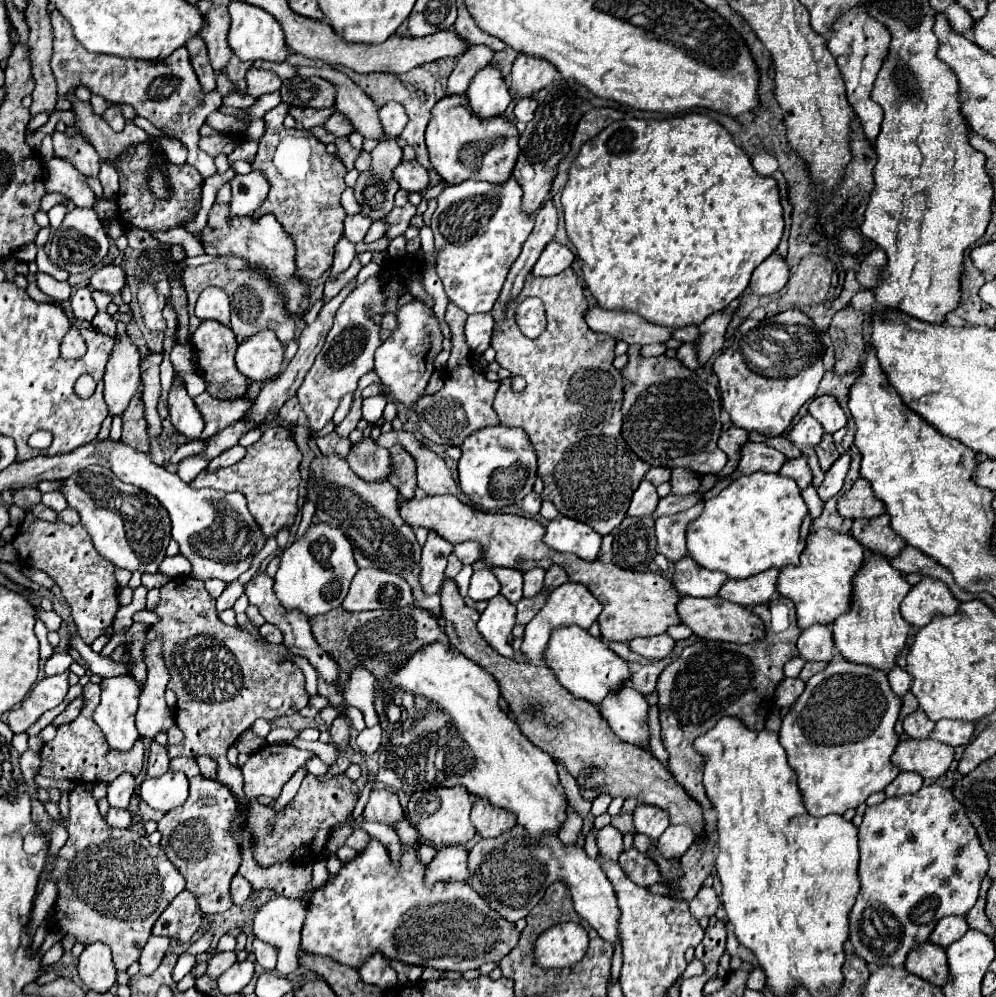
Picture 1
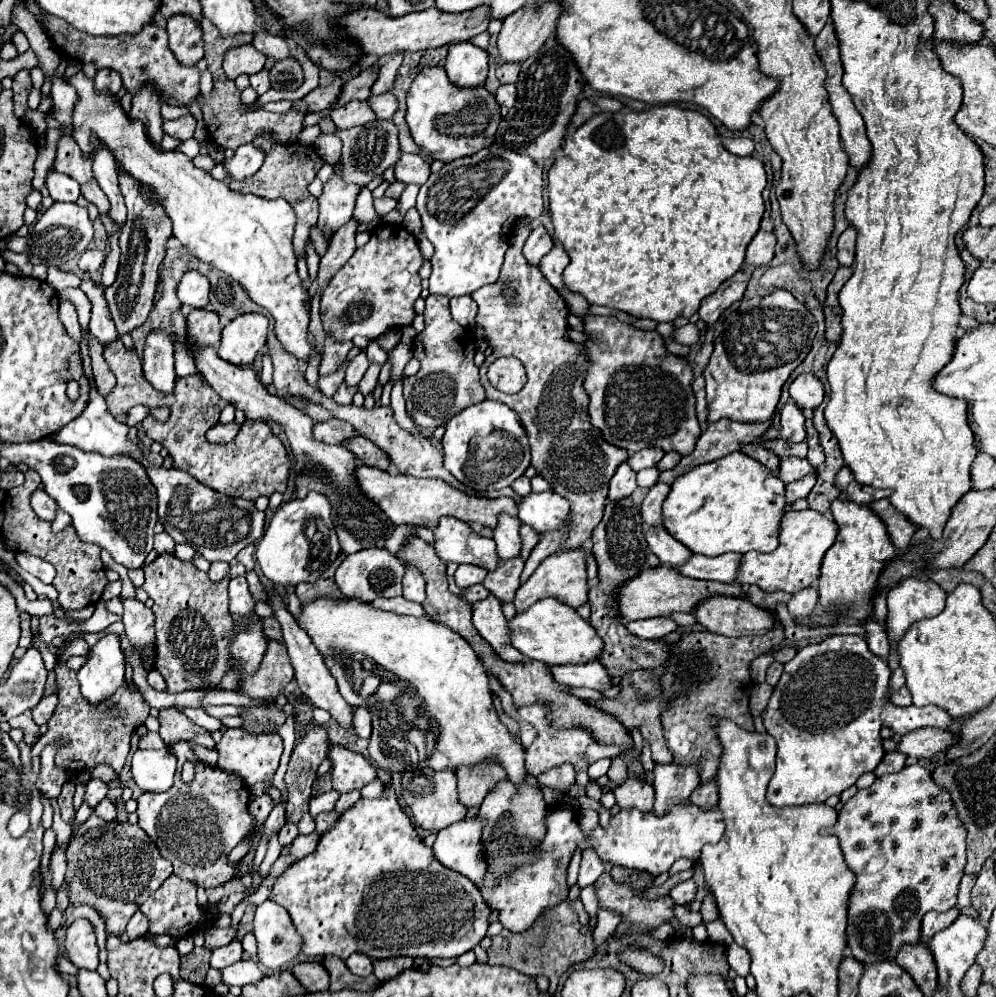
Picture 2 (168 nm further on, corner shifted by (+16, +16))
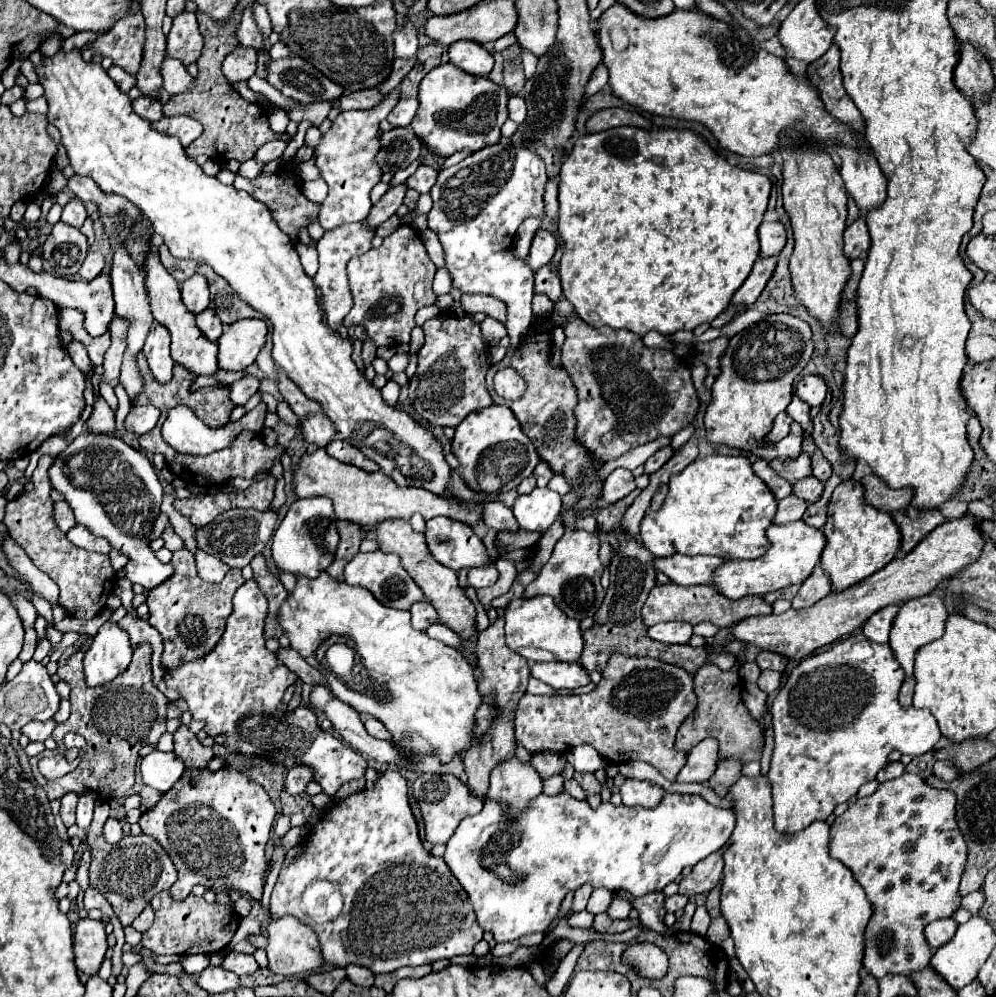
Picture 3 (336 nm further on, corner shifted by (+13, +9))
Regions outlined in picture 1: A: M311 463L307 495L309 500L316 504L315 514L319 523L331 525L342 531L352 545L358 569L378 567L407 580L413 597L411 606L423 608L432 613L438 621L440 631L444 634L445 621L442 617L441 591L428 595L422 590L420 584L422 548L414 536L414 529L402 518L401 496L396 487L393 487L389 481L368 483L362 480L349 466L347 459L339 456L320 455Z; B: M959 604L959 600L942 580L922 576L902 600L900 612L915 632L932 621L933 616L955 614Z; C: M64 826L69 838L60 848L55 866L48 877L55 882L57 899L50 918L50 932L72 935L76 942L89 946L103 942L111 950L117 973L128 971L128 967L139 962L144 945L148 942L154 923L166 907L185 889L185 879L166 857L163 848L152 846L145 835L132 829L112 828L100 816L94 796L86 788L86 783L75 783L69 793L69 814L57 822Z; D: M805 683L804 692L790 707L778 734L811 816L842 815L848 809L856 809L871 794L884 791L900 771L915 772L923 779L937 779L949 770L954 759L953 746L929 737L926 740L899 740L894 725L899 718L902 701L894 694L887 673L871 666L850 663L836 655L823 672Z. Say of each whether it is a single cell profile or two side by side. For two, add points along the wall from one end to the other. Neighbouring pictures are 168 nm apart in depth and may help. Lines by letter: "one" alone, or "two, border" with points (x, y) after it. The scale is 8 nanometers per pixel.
A: one
B: one
C: one
D: two, border (899, 740), (893, 749), (890, 760), (901, 770)

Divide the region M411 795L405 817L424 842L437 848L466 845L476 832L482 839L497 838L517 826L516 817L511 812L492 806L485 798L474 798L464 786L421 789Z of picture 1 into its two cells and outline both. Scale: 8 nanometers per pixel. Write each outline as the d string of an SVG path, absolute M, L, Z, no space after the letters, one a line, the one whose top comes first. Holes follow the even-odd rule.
M464 786L435 787L421 789L411 794L408 806L406 806L405 817L413 828L421 835L424 842L434 847L466 845L476 834L470 813L474 797Z
M478 797L474 798L470 821L482 839L497 838L517 826L516 817L511 812L492 806L485 798Z

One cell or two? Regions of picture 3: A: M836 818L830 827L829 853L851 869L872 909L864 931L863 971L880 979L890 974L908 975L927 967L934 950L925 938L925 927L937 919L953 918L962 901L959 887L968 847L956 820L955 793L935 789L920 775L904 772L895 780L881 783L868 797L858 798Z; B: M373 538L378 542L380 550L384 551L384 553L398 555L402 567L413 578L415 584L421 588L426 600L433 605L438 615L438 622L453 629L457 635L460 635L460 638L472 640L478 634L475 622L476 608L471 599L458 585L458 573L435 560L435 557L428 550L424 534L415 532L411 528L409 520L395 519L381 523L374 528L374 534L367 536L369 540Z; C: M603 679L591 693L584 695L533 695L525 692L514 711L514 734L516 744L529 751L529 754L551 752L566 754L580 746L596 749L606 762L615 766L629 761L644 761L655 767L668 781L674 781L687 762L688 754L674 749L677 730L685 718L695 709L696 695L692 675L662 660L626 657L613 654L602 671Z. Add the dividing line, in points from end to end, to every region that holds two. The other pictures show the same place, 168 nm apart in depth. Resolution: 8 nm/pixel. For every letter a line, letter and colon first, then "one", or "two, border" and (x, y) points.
A: one
B: one
C: one

